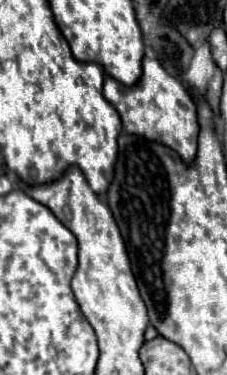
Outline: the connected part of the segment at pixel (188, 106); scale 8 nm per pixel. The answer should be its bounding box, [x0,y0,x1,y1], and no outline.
[102,57,198,163]

